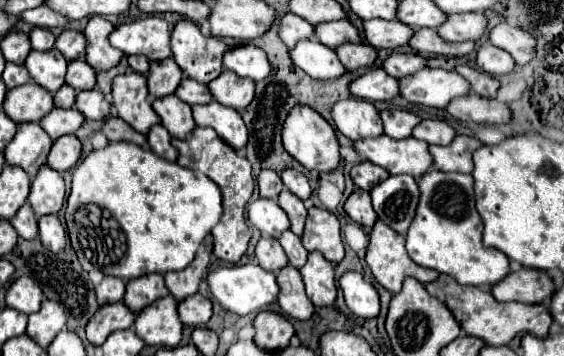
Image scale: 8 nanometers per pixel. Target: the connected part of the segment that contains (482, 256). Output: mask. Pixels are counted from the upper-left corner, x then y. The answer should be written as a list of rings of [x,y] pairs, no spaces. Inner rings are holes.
[[[430,170],[418,180],[420,202],[406,234],[408,256],[424,268],[452,276],[462,286],[494,286],[508,274],[508,256],[500,250],[486,250],[482,244],[482,218],[474,200],[474,178]]]

